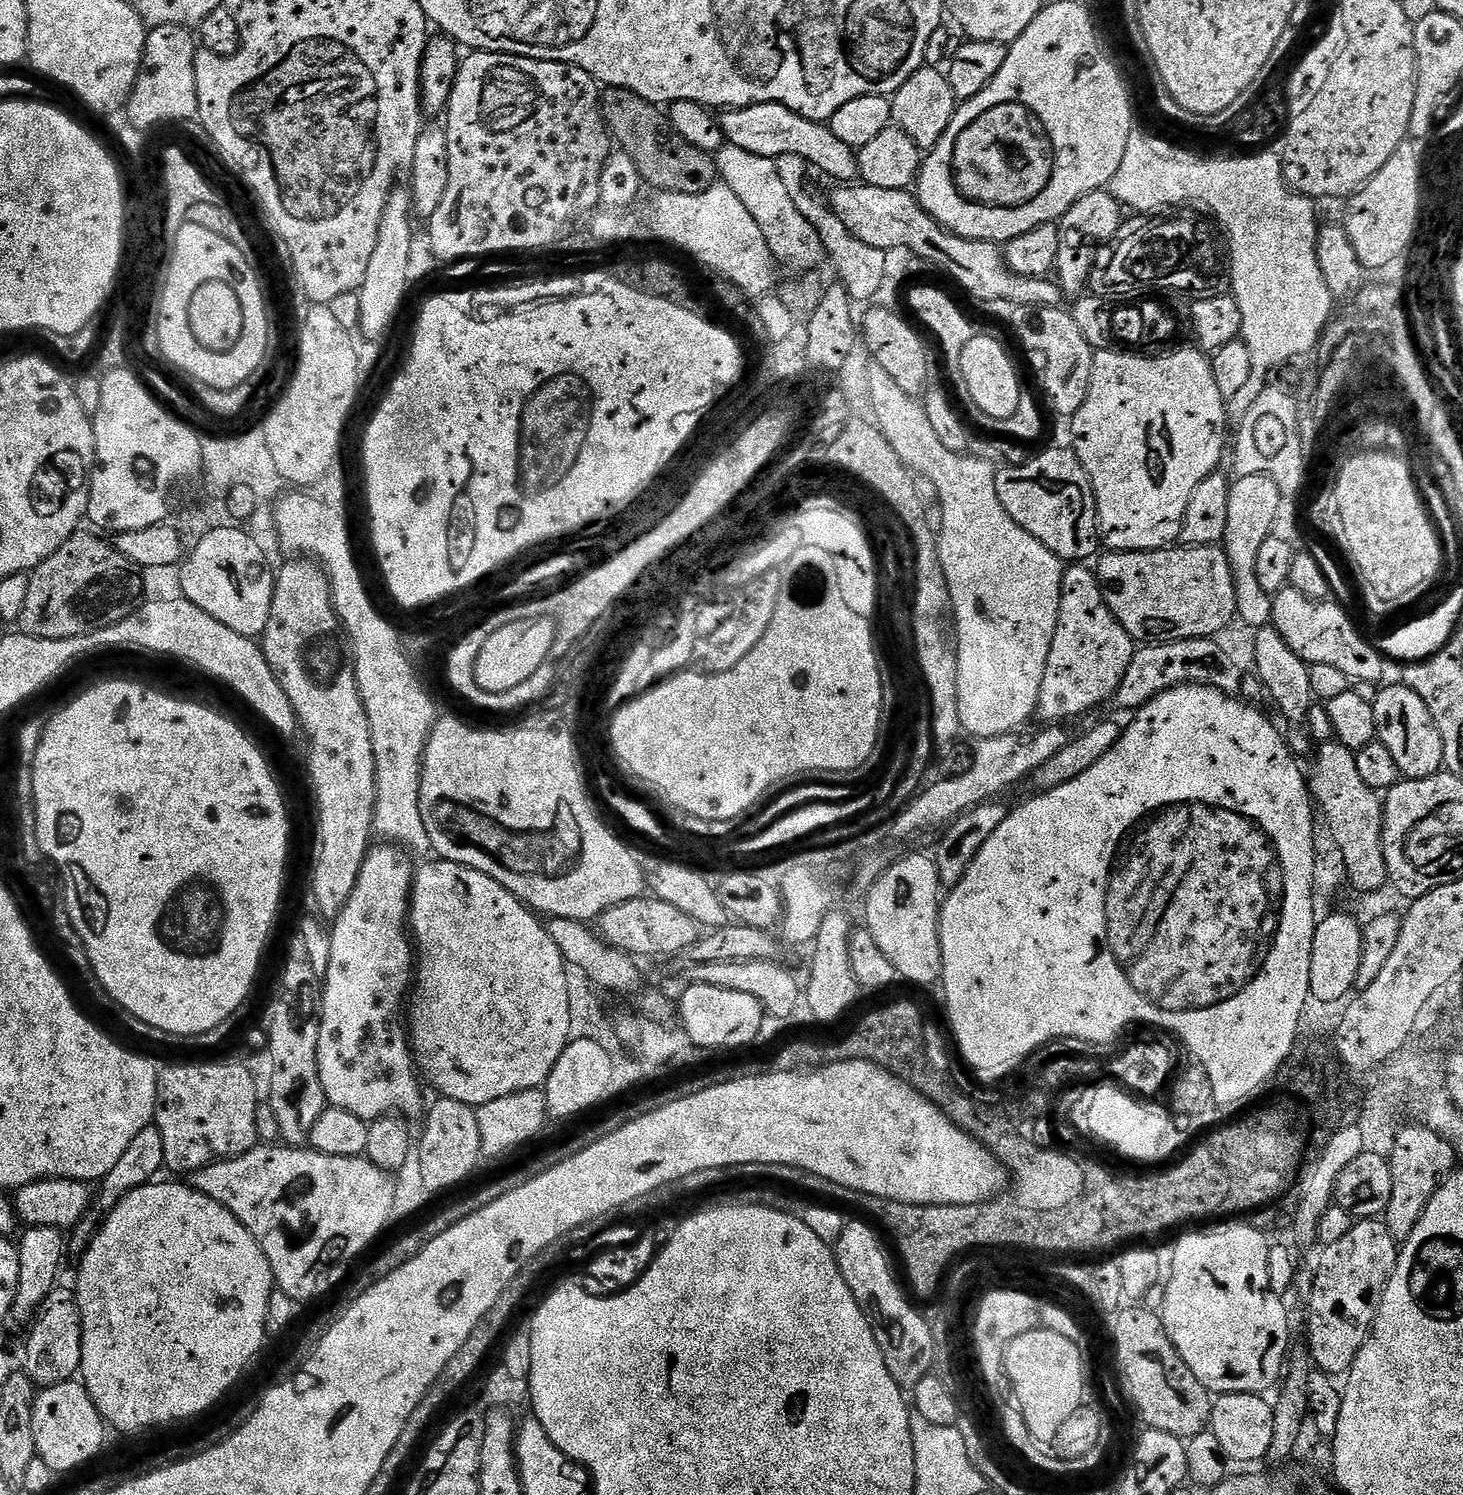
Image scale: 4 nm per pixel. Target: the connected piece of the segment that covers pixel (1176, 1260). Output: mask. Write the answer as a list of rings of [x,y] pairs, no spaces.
[[[1246,1222],[1240,1224],[1220,1224],[1209,1232],[1188,1232],[1176,1244],[1172,1252],[1172,1273],[1167,1273],[1164,1304],[1158,1309],[1158,1315],[1164,1321],[1164,1329],[1170,1338],[1170,1342],[1178,1350],[1178,1354],[1190,1366],[1194,1378],[1202,1382],[1209,1393],[1219,1394],[1221,1392],[1254,1392],[1257,1394],[1267,1393],[1267,1388],[1275,1389],[1282,1373],[1286,1368],[1286,1357],[1290,1352],[1288,1344],[1288,1312],[1284,1309],[1285,1301],[1270,1290],[1270,1274],[1266,1274],[1266,1262],[1268,1261],[1268,1249],[1270,1240],[1263,1231],[1252,1229]]]

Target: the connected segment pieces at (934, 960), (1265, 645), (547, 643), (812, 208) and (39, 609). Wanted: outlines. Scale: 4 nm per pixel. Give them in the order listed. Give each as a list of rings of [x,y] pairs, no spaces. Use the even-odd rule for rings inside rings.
[[[931,855],[928,856],[904,856],[897,859],[895,862],[888,865],[882,875],[873,882],[872,887],[867,889],[864,900],[864,920],[866,928],[873,935],[874,941],[878,944],[879,950],[882,954],[890,960],[890,965],[896,971],[897,977],[900,980],[909,980],[912,984],[932,984],[940,980],[940,971],[942,970],[942,950],[940,949],[940,905],[942,903],[942,885],[940,882],[940,875],[936,869],[936,861]]]
[[[1271,624],[1261,625],[1256,631],[1256,658],[1255,673],[1258,672],[1259,678],[1262,680],[1265,688],[1270,692],[1271,698],[1274,700],[1281,714],[1286,718],[1287,722],[1299,726],[1292,728],[1286,732],[1288,748],[1291,749],[1294,756],[1298,758],[1311,753],[1312,739],[1308,735],[1305,727],[1306,716],[1314,705],[1316,698],[1312,684],[1312,674],[1309,665],[1304,660],[1298,658],[1296,654],[1281,638],[1275,627]]]
[[[531,615],[525,620],[511,622],[510,626],[502,626],[502,630],[490,634],[482,647],[482,652],[478,654],[476,666],[476,684],[483,692],[499,694],[506,690],[511,690],[514,686],[521,685],[530,678],[532,674],[543,664],[549,663],[552,655],[551,647],[556,641],[556,621],[550,615]]]
[[[782,154],[777,156],[776,165],[778,166],[782,182],[789,191],[790,198],[794,201],[797,211],[800,211],[802,218],[806,218],[822,239],[822,244],[826,257],[826,268],[838,274],[839,281],[845,286],[850,299],[855,303],[866,302],[872,299],[882,288],[884,280],[889,275],[886,266],[887,251],[868,246],[862,240],[858,240],[846,224],[838,218],[836,212],[831,207],[816,198],[815,194],[810,192],[808,184],[808,172],[811,171],[811,164],[806,158],[799,157],[798,154]]]
[[[78,530],[28,576],[30,590],[18,621],[19,631],[34,638],[74,638],[92,629],[109,628],[137,611],[144,596],[140,566],[95,531]]]

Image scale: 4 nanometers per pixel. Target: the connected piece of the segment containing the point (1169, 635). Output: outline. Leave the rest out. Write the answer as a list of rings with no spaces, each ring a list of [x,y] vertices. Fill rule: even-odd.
[[[1190,544],[1153,552],[1108,550],[1099,560],[1104,601],[1133,641],[1149,645],[1214,638],[1237,617],[1234,574],[1223,547]]]

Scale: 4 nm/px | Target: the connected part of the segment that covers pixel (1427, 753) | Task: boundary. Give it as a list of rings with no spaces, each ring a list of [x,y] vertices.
[[[1403,682],[1380,688],[1377,701],[1372,704],[1376,734],[1398,762],[1401,777],[1417,780],[1432,776],[1445,767],[1442,734],[1431,717],[1426,703]]]

